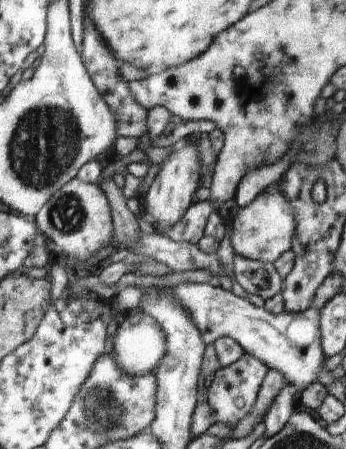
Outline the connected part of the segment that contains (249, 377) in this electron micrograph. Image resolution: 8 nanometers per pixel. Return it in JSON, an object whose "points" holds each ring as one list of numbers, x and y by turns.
{"points":[[248,353,241,356,241,359,234,364,220,367,213,376,211,386,207,389,207,398,209,398,209,406,213,410,215,423,221,422,221,424,225,424,229,428,237,427,239,420,247,416,251,412,251,408,255,406,267,372,269,372,269,368]]}

